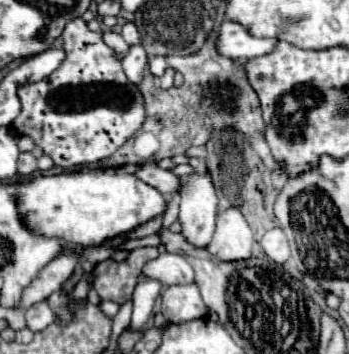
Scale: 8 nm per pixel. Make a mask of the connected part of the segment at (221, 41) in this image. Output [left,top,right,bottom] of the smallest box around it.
[214,21,276,61]

